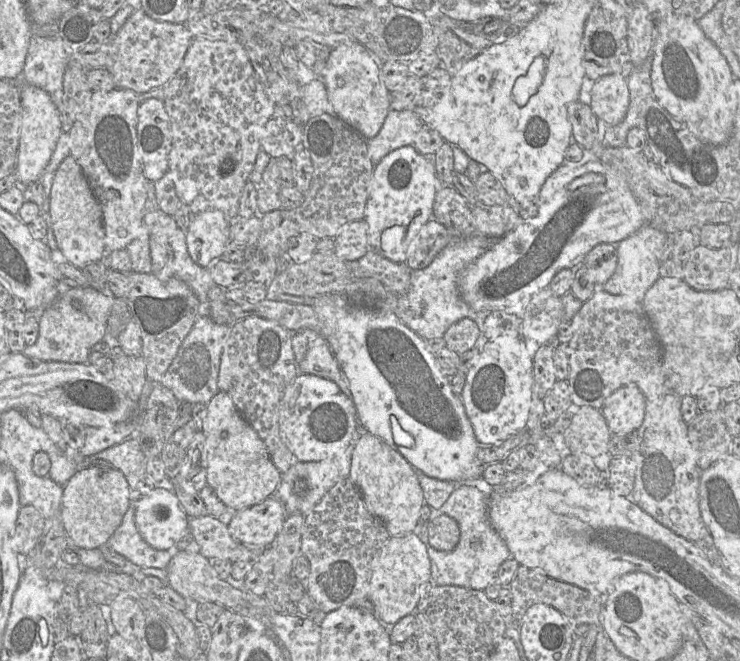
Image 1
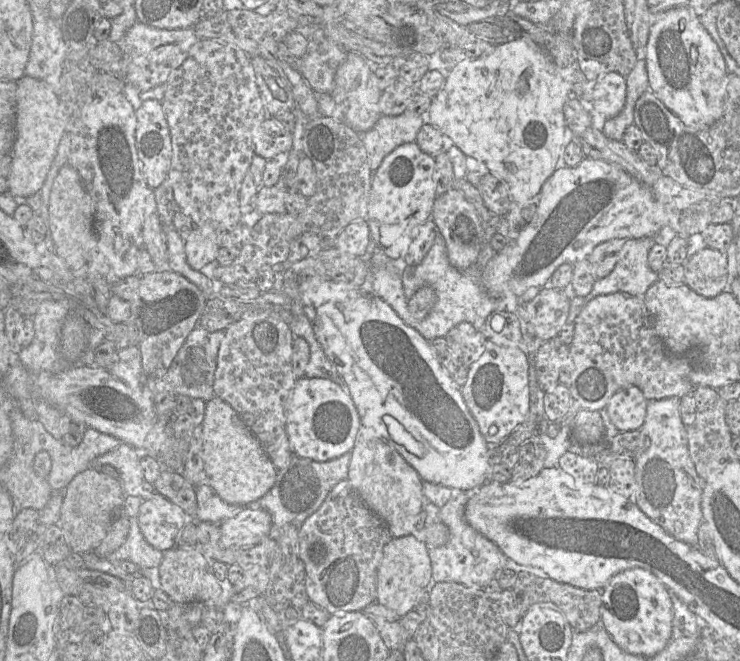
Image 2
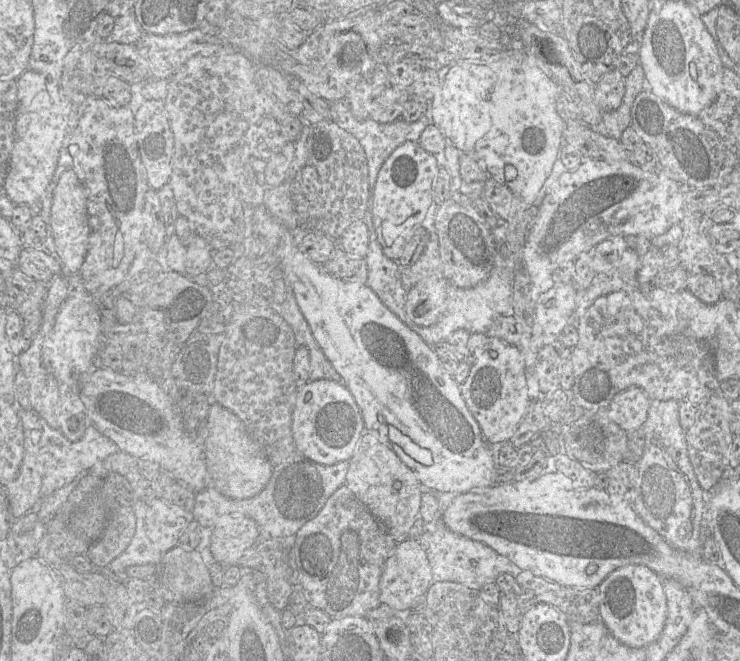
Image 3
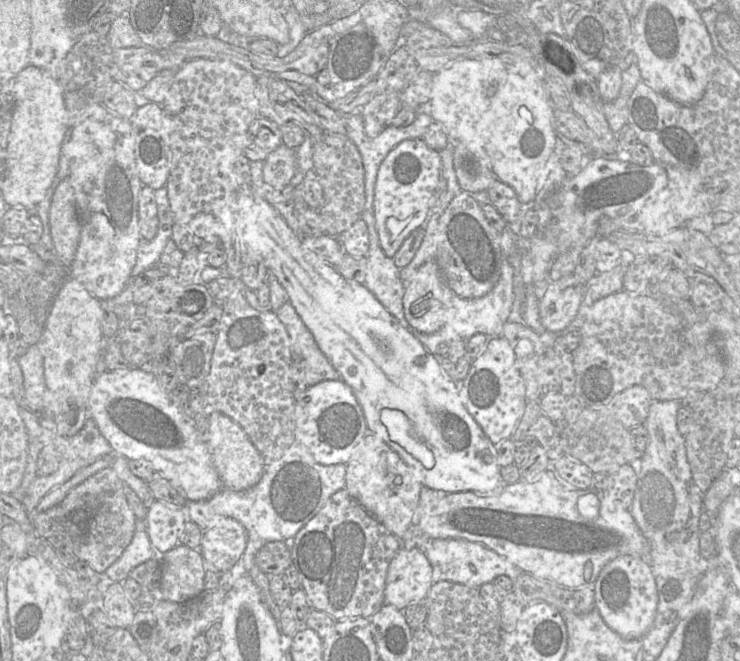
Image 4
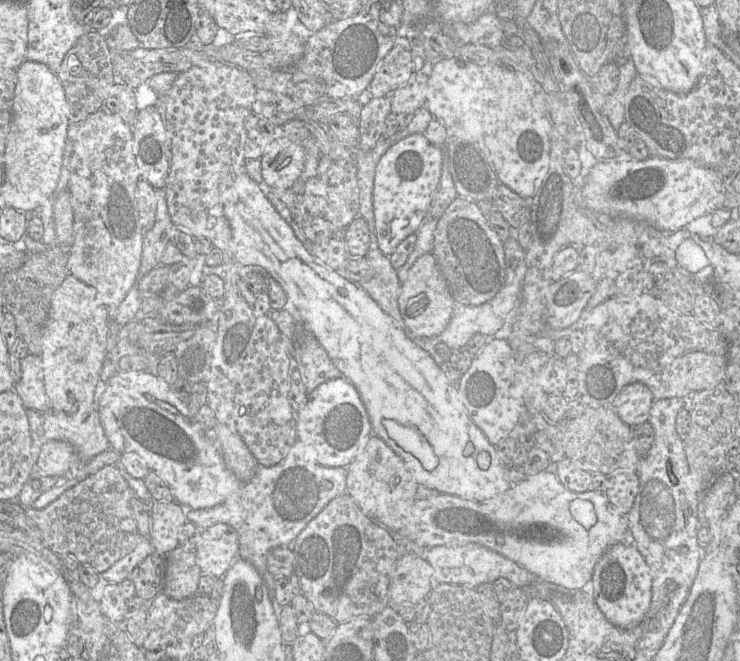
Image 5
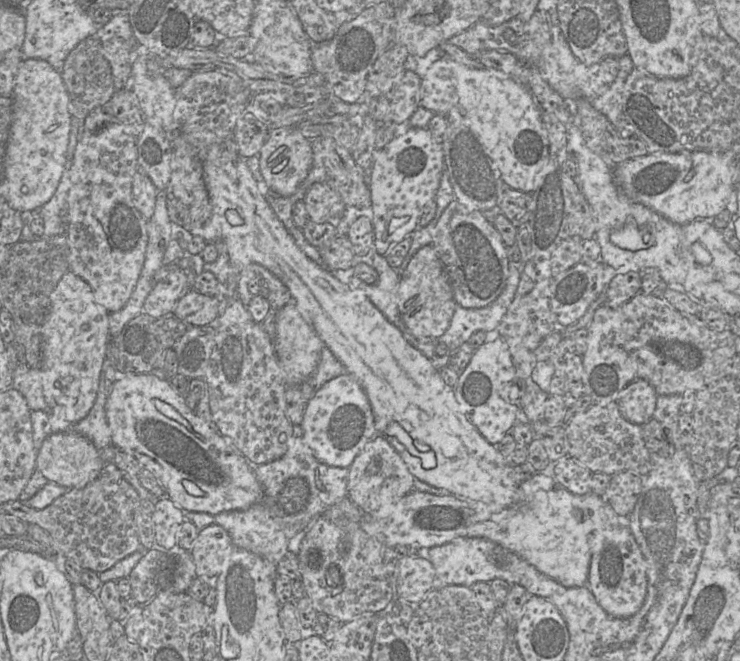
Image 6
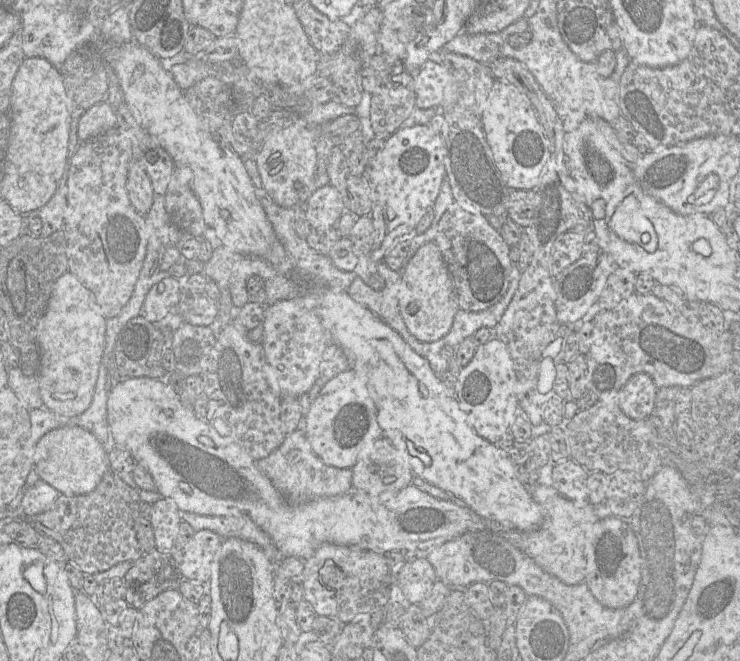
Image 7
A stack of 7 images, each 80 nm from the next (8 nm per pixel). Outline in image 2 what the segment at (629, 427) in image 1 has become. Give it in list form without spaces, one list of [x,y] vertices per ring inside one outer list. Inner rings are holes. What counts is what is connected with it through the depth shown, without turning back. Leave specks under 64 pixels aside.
[[[632,385],[616,392],[605,411],[619,432],[640,430],[644,424],[648,400],[643,392]]]

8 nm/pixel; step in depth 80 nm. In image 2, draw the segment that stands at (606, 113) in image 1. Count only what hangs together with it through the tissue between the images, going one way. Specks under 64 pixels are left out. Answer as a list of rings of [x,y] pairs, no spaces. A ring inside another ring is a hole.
[[[609,72],[593,83],[591,106],[593,113],[606,119],[617,116],[626,101],[626,79],[616,72]]]

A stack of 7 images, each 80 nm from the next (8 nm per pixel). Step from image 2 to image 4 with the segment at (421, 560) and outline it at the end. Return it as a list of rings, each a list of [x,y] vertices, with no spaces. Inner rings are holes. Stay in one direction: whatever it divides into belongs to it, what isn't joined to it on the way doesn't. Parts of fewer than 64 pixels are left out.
[[[401,547],[389,564],[384,590],[385,603],[403,612],[411,604],[424,602],[432,584],[432,567],[425,554]]]

